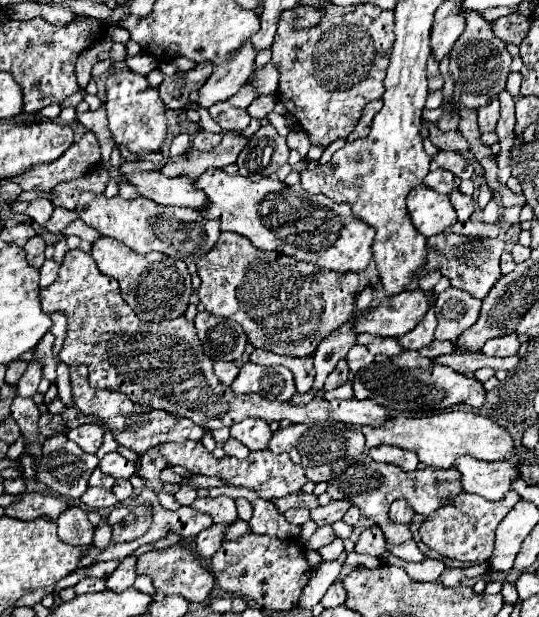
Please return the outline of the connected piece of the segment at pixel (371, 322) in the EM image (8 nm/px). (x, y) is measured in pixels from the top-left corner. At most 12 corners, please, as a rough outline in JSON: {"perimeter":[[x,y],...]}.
{"perimeter":[[404,290],[358,314],[354,332],[400,338],[424,318],[428,296]]}

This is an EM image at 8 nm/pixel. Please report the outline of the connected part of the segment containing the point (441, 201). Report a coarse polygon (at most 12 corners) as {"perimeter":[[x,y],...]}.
{"perimeter":[[424,184],[408,194],[408,212],[426,238],[456,222],[448,196]]}

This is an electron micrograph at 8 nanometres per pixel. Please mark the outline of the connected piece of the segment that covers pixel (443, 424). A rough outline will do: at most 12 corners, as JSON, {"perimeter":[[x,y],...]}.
{"perimeter":[[474,412],[390,418],[348,426],[414,450],[422,464],[508,460],[516,448],[494,420]]}

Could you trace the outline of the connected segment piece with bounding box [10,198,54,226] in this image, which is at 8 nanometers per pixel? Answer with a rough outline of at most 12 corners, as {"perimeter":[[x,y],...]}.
{"perimeter":[[46,198],[16,202],[12,212],[28,214],[44,226],[54,210]]}

